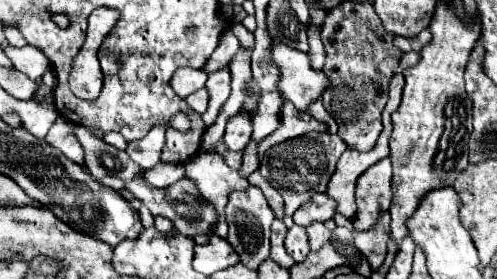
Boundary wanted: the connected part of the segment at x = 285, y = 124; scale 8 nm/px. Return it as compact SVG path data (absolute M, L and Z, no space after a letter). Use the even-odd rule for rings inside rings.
M285 102L283 108L281 108L281 124L279 128L267 136L261 144L259 144L259 158L263 156L263 152L279 142L285 142L285 140L291 140L291 138L299 138L303 134L309 134L309 132L327 132L327 124L315 120L311 114L307 112L299 112L295 110L295 106L291 106L291 102Z

